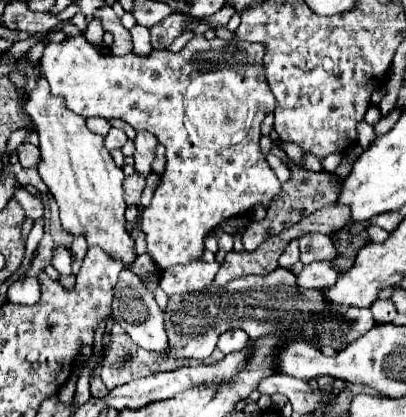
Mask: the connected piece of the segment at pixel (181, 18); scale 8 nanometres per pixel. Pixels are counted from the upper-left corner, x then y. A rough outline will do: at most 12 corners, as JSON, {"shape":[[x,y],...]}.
{"shape":[[172,13],[150,27],[154,49],[168,49],[190,19]]}

